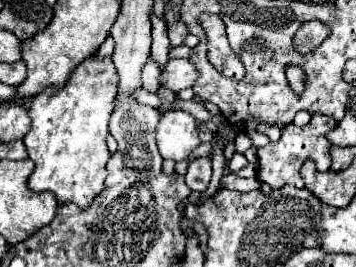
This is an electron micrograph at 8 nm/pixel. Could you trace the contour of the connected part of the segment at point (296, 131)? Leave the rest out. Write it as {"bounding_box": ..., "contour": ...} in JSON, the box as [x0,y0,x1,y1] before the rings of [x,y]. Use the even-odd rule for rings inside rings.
{"bounding_box":[258,114,336,188],"contour":[[[312,114],[310,122],[306,126],[296,126],[294,122],[286,124],[282,128],[282,138],[278,142],[270,142],[264,148],[258,148],[258,180],[270,184],[272,188],[282,188],[284,184],[289,184],[296,188],[304,188],[304,180],[300,175],[302,164],[312,158],[316,162],[316,170],[324,172],[330,170],[330,142],[326,134],[336,126],[336,120],[324,114]]]}

